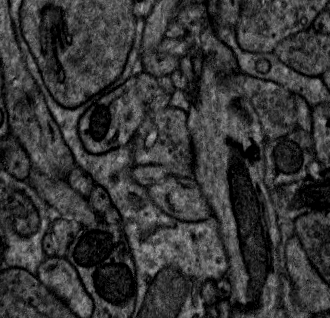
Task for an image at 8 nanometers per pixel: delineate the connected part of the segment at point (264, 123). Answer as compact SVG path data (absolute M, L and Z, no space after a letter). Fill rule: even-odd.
M237 70L237 72L233 73L232 75L229 75L229 76L233 76L235 74L236 74L236 83L240 84L240 86L242 87L243 91L245 92L246 96L248 97L250 103L252 104L252 107L254 108L254 110L255 110L255 112L256 112L256 114L258 116L258 119L259 119L259 122L260 122L260 125L262 127L262 131L264 133L264 136L265 136L266 140L278 138L278 137L281 137L281 136L285 136L287 134L292 133L293 131L295 131L298 128L295 100L294 100L294 96L293 96L292 92L290 92L288 89L284 88L283 86L281 86L281 85L279 85L279 84L277 84L277 83L275 83L273 81L268 81L268 80L255 78L253 76L243 74L241 72L239 72L238 70Z

